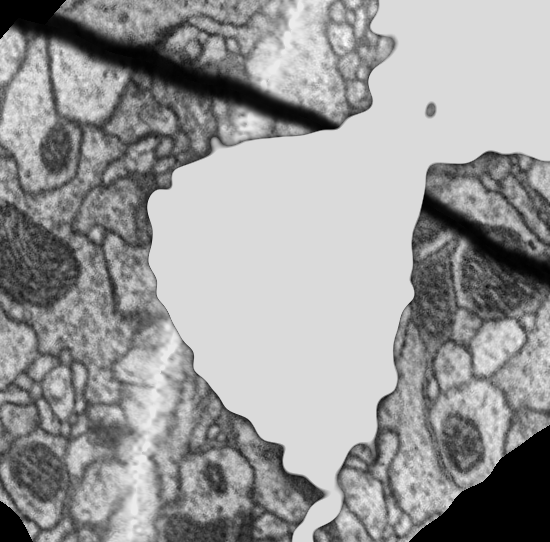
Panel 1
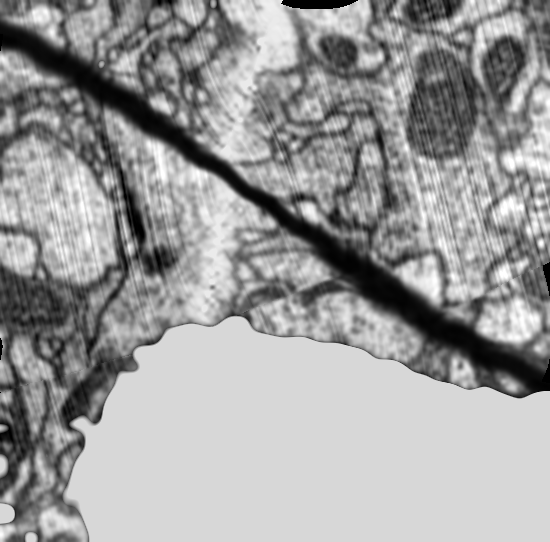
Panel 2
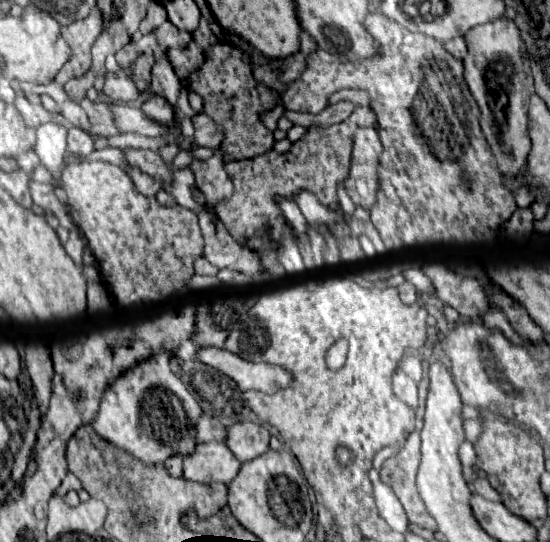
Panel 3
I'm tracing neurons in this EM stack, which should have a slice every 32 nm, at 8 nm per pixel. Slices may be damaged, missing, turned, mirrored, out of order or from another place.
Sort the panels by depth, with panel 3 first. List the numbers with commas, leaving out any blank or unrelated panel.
3, 2, 1

